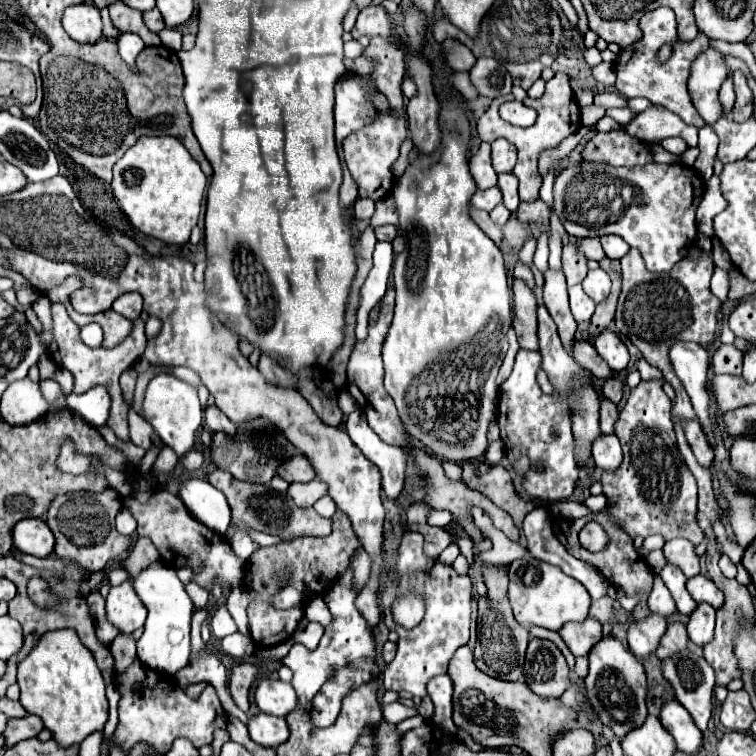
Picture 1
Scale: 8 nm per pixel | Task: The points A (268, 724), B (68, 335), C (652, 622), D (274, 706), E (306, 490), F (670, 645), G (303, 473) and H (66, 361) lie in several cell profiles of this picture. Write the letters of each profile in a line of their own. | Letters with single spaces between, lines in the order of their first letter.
A
B H
C
D
E
F
G

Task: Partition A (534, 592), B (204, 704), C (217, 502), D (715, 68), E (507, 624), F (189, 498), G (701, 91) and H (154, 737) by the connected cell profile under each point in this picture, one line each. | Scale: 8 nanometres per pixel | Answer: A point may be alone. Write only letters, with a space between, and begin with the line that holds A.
A
B H
C F
D G
E

